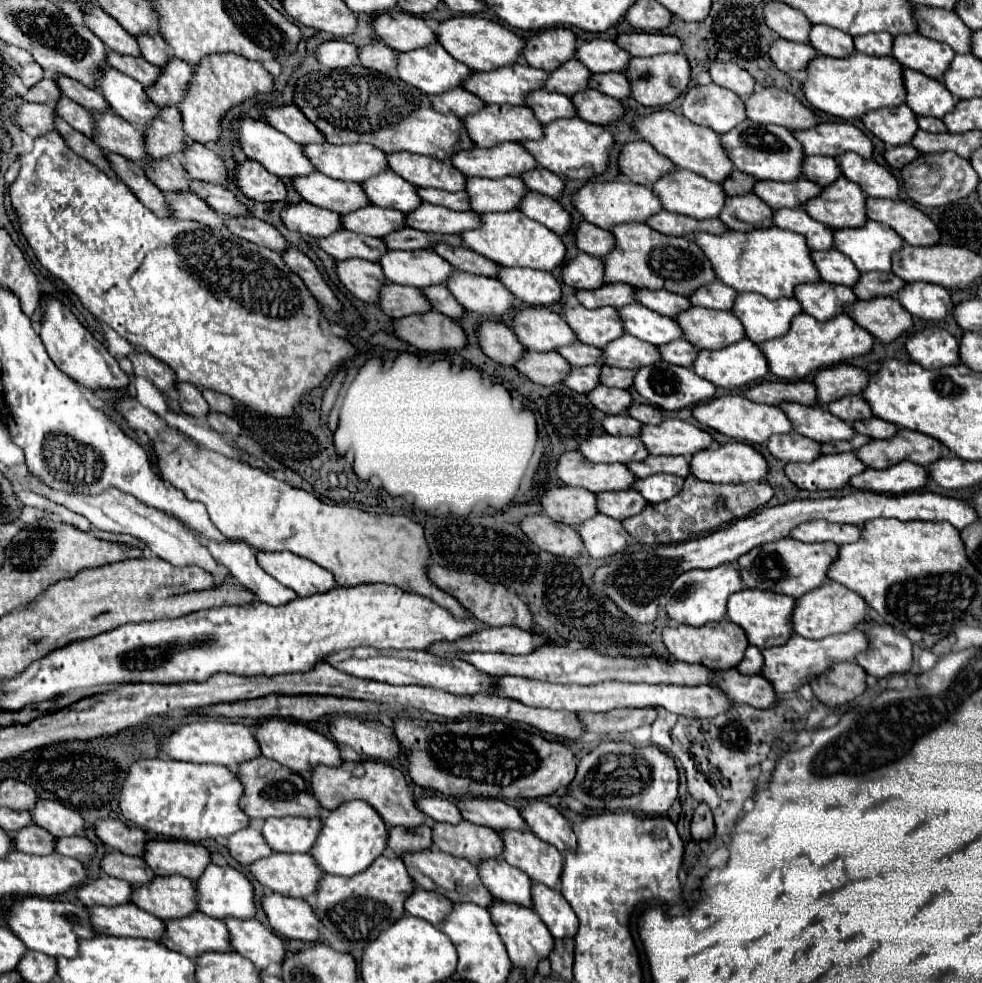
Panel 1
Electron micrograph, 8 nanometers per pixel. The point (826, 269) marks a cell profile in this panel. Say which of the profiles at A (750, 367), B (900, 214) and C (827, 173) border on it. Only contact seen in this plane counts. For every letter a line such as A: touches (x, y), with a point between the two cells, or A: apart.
A: apart
B: apart
C: apart

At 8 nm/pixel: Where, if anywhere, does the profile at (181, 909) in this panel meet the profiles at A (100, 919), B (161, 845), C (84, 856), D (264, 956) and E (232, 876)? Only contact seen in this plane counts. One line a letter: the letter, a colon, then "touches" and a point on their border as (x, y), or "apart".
A: touches (147, 912)
B: touches (177, 874)
C: apart
D: apart
E: touches (197, 896)

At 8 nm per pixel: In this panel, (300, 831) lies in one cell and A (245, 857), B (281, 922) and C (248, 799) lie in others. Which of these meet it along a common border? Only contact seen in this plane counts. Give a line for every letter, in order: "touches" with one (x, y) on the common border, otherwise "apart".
A: touches (264, 837)
B: apart
C: touches (294, 816)

